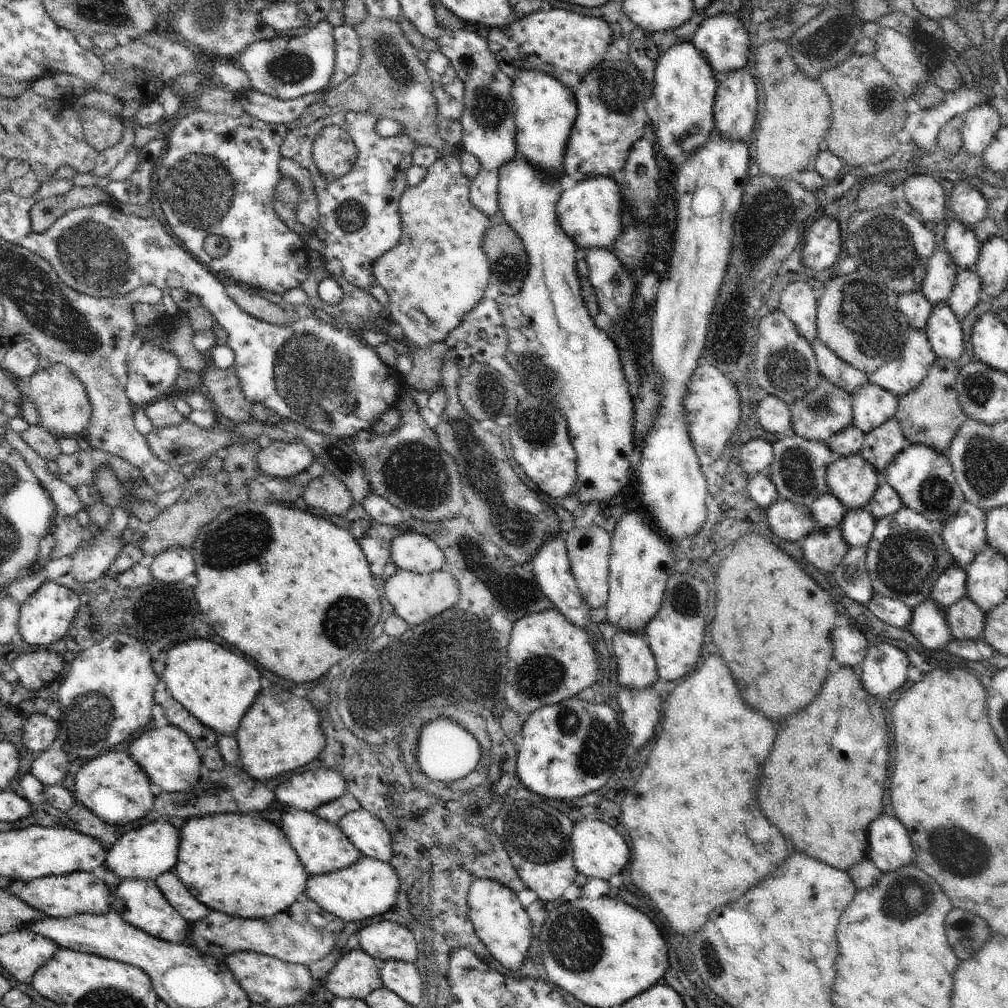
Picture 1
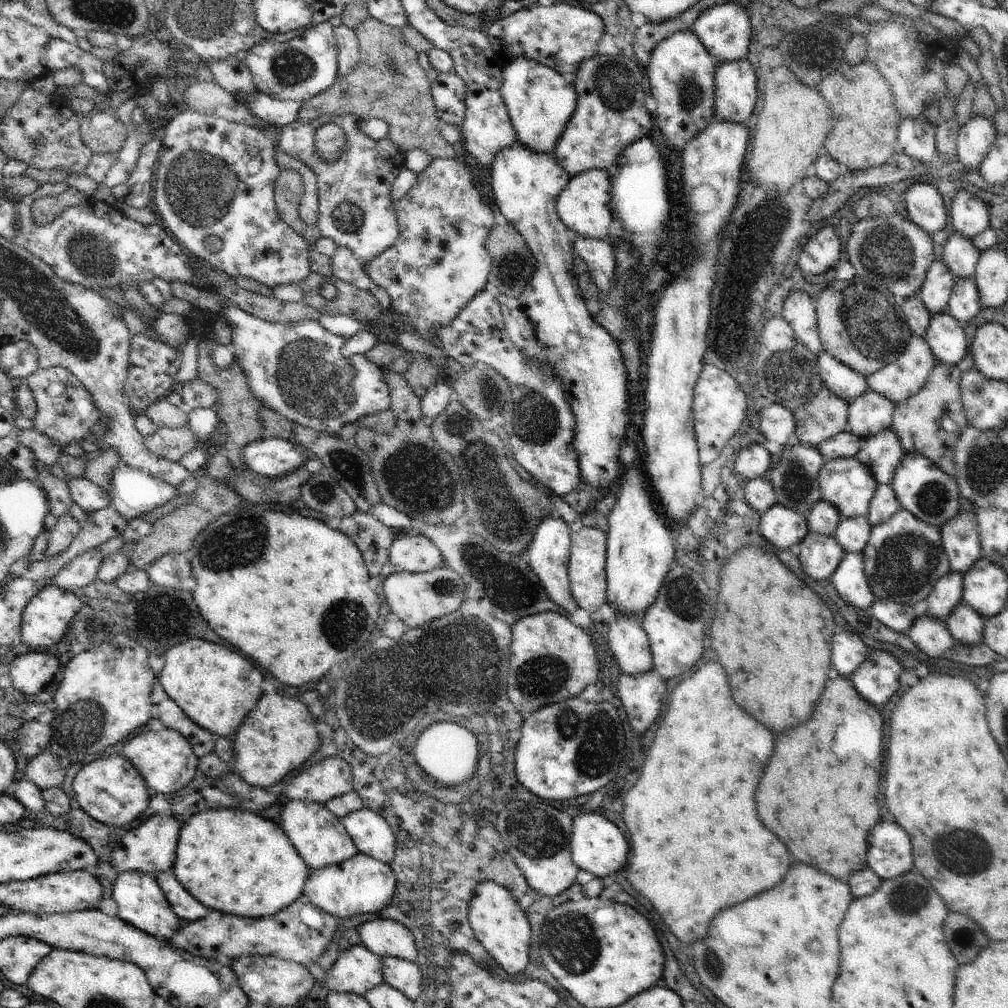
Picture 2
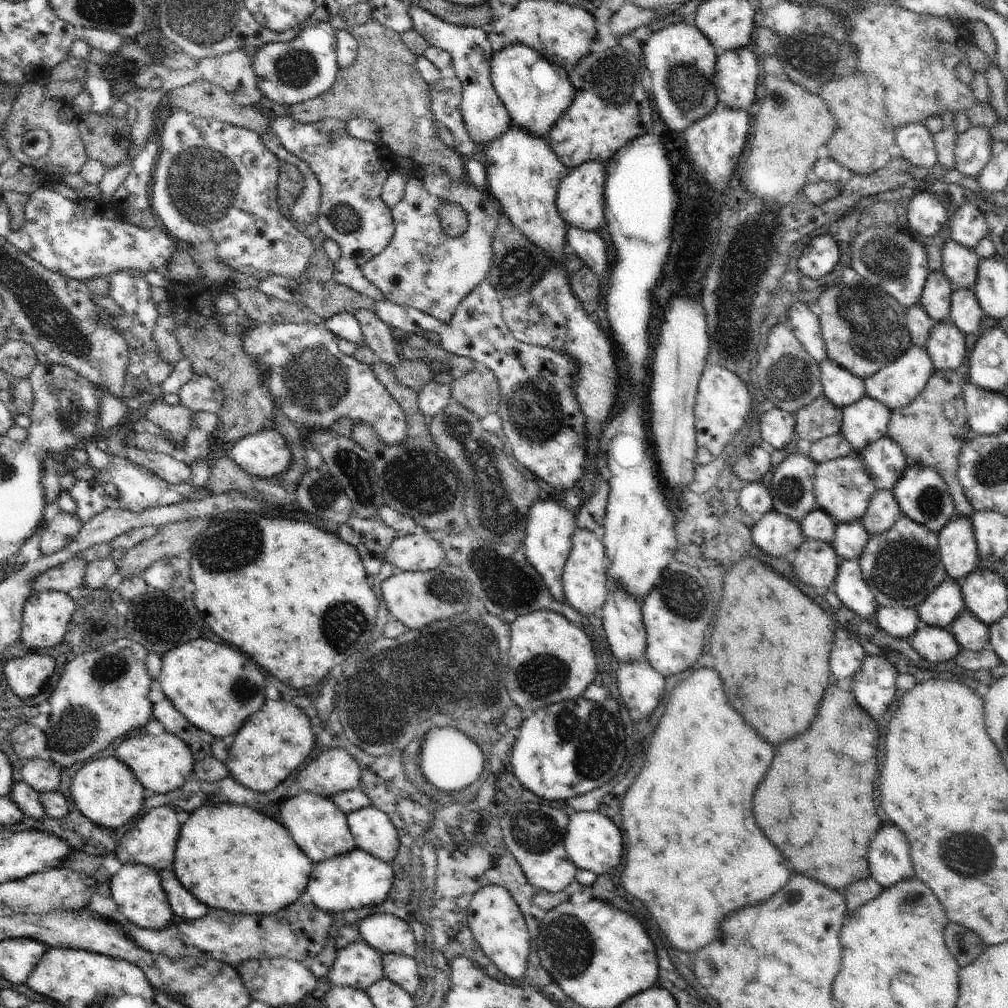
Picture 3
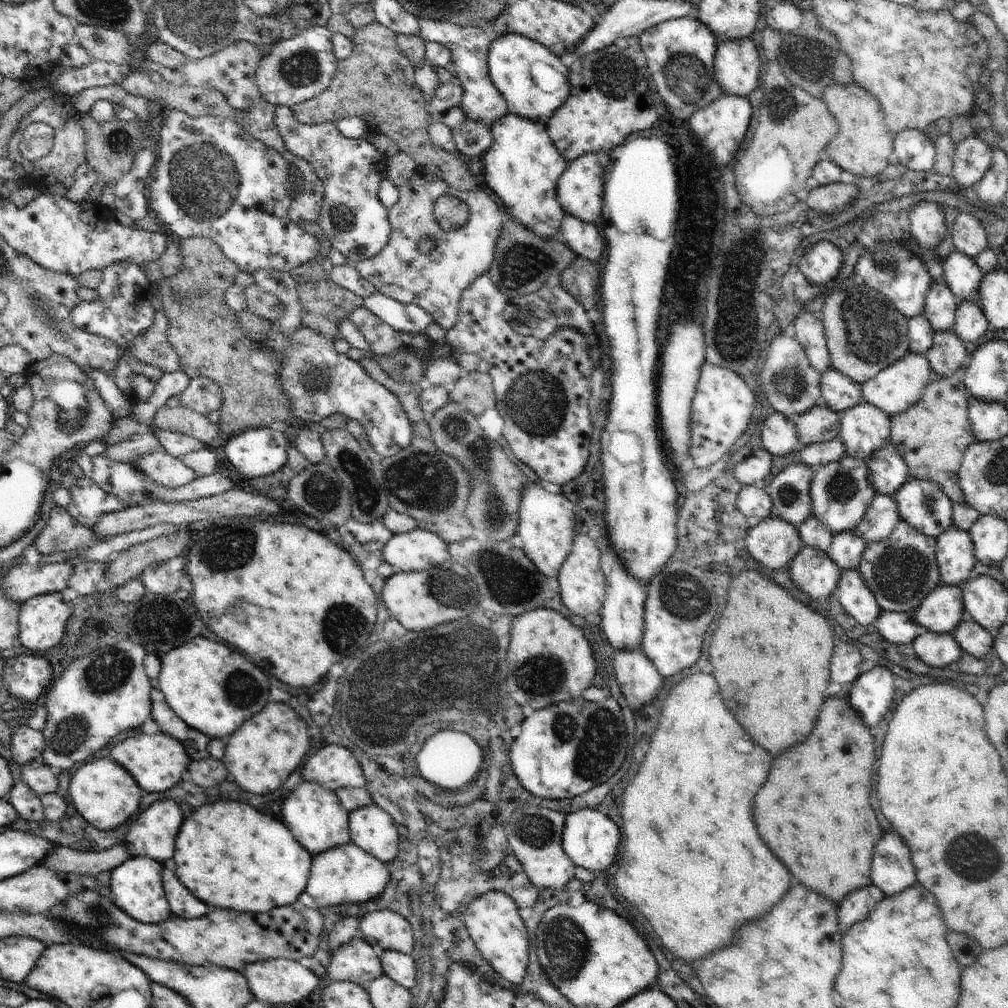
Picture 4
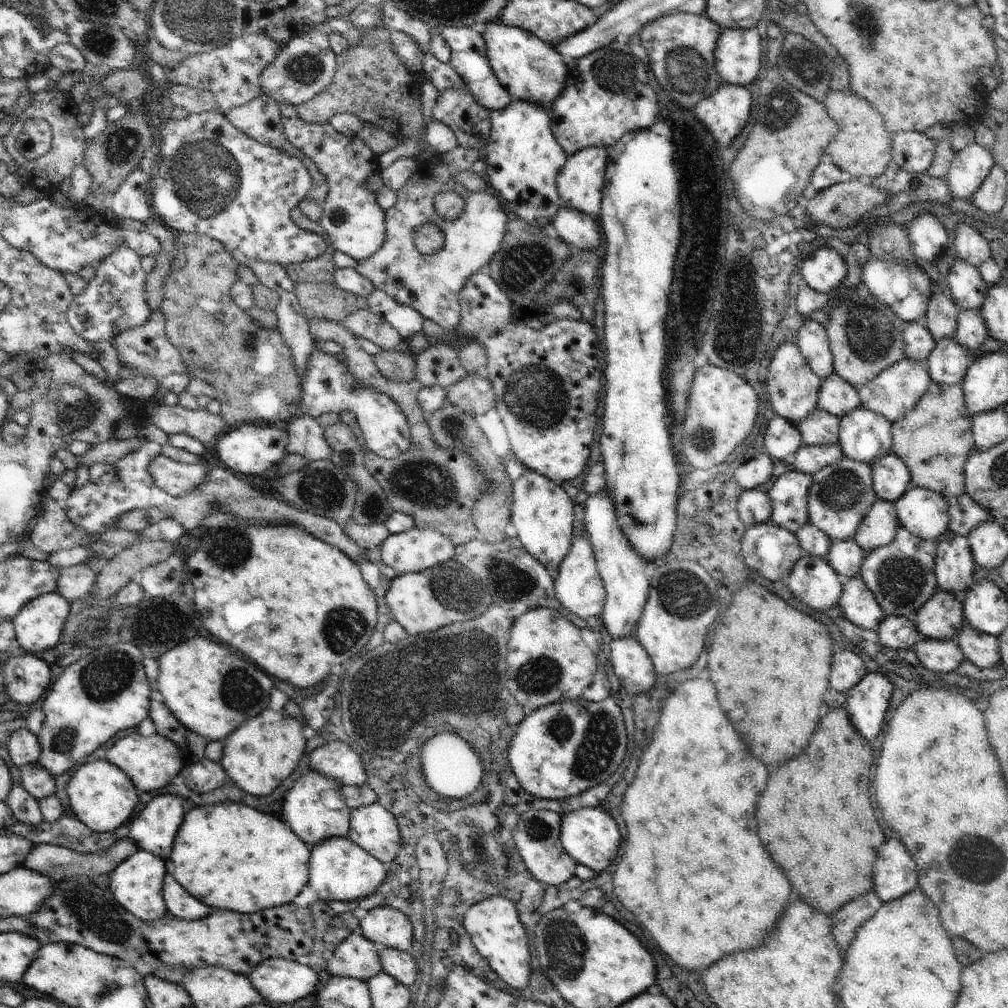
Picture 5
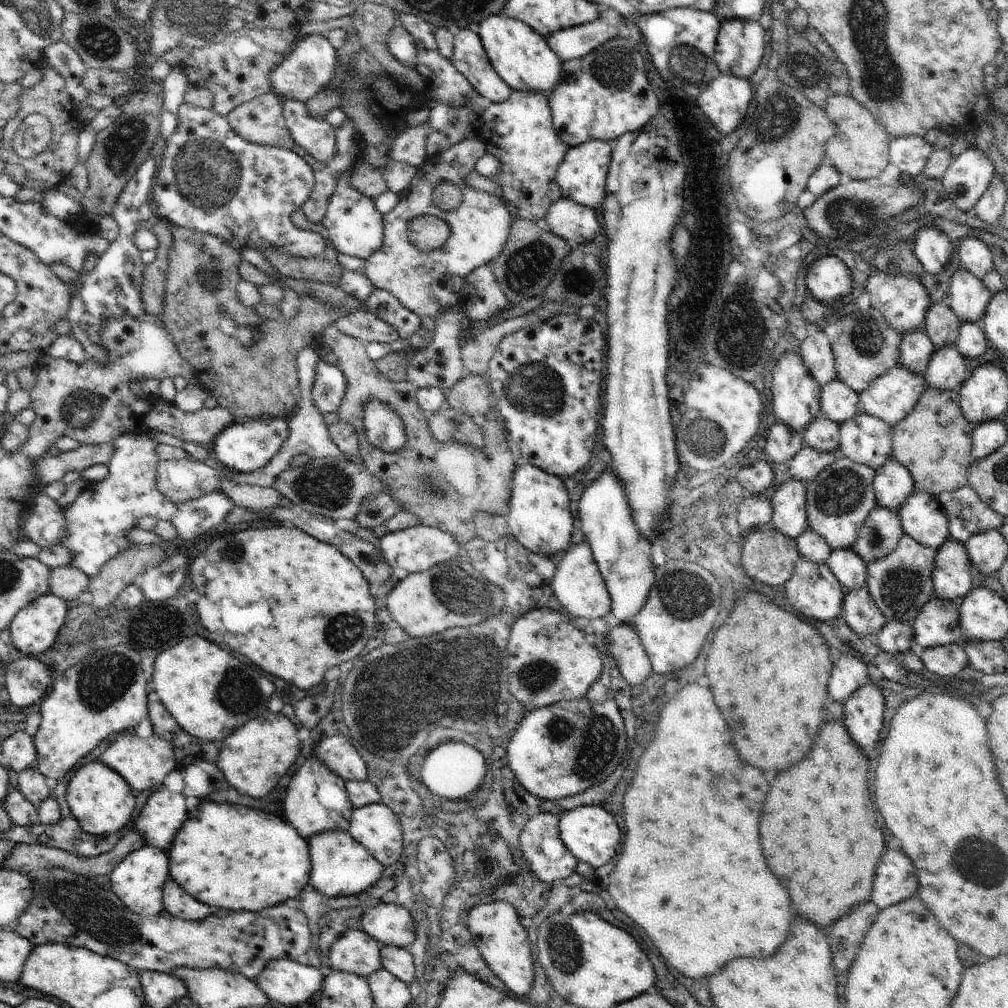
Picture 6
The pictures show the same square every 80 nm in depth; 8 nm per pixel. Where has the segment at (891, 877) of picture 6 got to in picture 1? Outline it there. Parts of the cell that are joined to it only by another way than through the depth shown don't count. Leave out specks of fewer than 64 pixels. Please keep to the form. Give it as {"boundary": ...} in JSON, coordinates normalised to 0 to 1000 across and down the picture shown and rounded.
{"boundary":[[[873,808],[869,815],[861,819],[860,852],[874,866],[881,866],[907,856],[907,841],[901,823],[891,812]]]}

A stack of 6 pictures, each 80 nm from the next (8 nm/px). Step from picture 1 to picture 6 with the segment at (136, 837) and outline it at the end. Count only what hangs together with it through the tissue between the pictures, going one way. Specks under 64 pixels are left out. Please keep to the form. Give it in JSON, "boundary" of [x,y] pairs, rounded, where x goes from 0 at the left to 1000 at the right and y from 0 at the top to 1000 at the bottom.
{"boundary":[[[161,779],[149,789],[137,813],[133,817],[130,817],[130,821],[141,830],[145,838],[160,844],[167,843],[167,841],[170,841],[170,837],[181,821],[183,814],[187,812],[187,807],[185,790],[182,787],[170,785]]]}

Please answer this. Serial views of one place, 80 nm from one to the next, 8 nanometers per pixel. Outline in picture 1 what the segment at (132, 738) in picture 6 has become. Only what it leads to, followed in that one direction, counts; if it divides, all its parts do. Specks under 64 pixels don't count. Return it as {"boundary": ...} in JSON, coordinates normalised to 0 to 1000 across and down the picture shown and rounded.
{"boundary":[[[174,719],[154,722],[143,726],[125,742],[125,745],[137,756],[137,760],[147,770],[150,778],[157,779],[167,787],[188,785],[198,771],[199,750],[188,730]]]}

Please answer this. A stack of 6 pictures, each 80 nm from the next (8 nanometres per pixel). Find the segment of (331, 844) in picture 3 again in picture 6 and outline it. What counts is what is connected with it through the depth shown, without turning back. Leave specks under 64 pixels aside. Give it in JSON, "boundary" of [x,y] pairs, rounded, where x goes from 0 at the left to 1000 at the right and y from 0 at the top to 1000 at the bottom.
{"boundary":[[[313,750],[306,751],[306,754],[300,756],[297,763],[292,763],[289,769],[282,804],[278,806],[280,812],[305,834],[313,827],[325,824],[344,825],[350,798],[347,796],[342,774],[331,768]]]}

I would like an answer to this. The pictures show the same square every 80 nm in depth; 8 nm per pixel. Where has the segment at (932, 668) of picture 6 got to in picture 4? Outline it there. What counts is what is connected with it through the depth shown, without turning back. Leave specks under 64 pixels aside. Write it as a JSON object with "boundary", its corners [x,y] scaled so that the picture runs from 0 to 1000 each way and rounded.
{"boundary":[[[916,627],[904,639],[910,652],[925,661],[942,661],[949,657],[954,643],[942,628]]]}

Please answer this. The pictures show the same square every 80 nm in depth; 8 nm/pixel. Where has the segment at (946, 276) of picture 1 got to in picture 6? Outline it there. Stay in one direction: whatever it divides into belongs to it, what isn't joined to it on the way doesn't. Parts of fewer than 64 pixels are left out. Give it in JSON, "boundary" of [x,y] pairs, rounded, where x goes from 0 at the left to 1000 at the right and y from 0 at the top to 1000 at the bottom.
{"boundary":[[[936,297],[921,307],[916,327],[924,335],[929,347],[947,341],[952,322],[953,315],[941,305],[940,298]]]}

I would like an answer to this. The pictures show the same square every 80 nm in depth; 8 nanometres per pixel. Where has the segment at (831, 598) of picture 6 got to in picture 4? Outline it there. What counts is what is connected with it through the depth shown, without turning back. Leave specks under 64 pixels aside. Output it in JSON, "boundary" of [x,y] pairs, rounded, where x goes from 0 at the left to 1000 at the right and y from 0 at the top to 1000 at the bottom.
{"boundary":[[[798,542],[785,556],[783,563],[788,579],[810,595],[827,589],[834,572],[832,562],[820,547],[810,543]]]}

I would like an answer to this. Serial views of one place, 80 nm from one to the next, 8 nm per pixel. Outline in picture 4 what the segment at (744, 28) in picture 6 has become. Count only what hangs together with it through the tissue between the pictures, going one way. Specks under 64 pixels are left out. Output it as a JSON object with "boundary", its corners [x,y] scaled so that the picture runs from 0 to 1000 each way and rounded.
{"boundary":[[[745,37],[722,41],[711,46],[709,54],[709,78],[720,94],[746,96],[750,88],[754,88],[754,55]]]}

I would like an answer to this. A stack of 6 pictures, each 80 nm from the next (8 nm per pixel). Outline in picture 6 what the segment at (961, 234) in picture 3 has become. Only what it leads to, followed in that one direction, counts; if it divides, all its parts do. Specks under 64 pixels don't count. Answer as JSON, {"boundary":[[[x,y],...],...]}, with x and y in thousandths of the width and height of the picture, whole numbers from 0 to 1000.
{"boundary":[[[956,234],[951,246],[947,247],[953,258],[953,266],[961,268],[967,275],[976,276],[986,263],[982,246],[969,235]]]}

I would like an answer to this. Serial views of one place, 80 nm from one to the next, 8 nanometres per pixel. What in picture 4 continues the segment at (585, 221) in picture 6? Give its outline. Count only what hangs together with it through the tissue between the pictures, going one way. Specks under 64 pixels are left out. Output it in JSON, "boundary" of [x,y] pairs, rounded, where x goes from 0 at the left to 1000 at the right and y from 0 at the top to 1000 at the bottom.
{"boundary":[[[561,212],[555,236],[573,255],[577,254],[593,262],[599,248],[599,236],[589,222],[577,220],[574,216]]]}

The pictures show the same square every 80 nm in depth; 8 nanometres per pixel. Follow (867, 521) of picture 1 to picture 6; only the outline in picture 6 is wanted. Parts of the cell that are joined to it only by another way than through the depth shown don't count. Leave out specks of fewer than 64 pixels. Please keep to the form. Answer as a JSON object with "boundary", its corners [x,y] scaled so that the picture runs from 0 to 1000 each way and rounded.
{"boundary":[[[845,543],[825,545],[818,559],[829,570],[838,587],[859,580],[860,560]]]}

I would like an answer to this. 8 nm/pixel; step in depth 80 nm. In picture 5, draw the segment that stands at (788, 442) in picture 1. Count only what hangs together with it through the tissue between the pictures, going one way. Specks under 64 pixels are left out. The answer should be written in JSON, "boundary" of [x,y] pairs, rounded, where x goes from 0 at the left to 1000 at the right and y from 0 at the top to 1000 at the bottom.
{"boundary":[[[790,465],[774,471],[762,492],[767,500],[765,516],[788,530],[803,518],[802,495],[807,471]]]}

